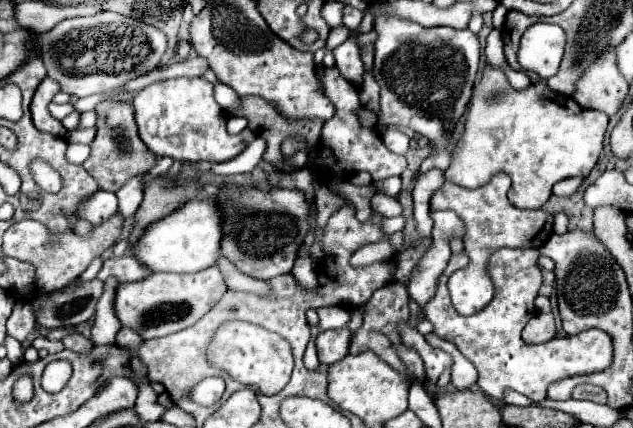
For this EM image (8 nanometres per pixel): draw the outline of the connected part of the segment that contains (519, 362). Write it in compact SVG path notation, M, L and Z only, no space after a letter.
M500 248L498 252L494 252L488 260L489 275L494 282L494 288L496 288L494 298L484 310L480 310L472 316L462 316L452 306L447 283L452 273L468 266L468 256L466 256L466 252L453 253L446 270L439 277L435 296L424 307L426 318L434 326L434 334L444 338L444 340L454 342L460 348L460 352L476 366L478 376L482 378L482 390L490 398L496 398L496 400L502 400L502 392L506 388L512 388L512 390L528 396L536 404L536 402L542 402L546 398L546 392L548 392L550 384L554 384L558 380L564 380L564 378L580 376L580 374L602 372L602 370L610 368L610 364L612 364L612 354L614 354L612 338L610 338L610 334L606 334L602 330L584 330L576 336L552 338L544 344L526 344L522 340L520 332L528 324L528 320L534 316L534 298L538 296L538 288L542 284L542 274L540 274L540 268L538 268L538 256L540 256L540 252L536 248L526 248L526 250Z

